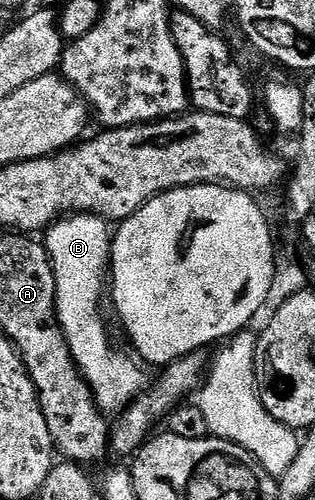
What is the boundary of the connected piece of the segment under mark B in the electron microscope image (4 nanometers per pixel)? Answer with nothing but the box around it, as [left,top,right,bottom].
[45,213,149,413]

